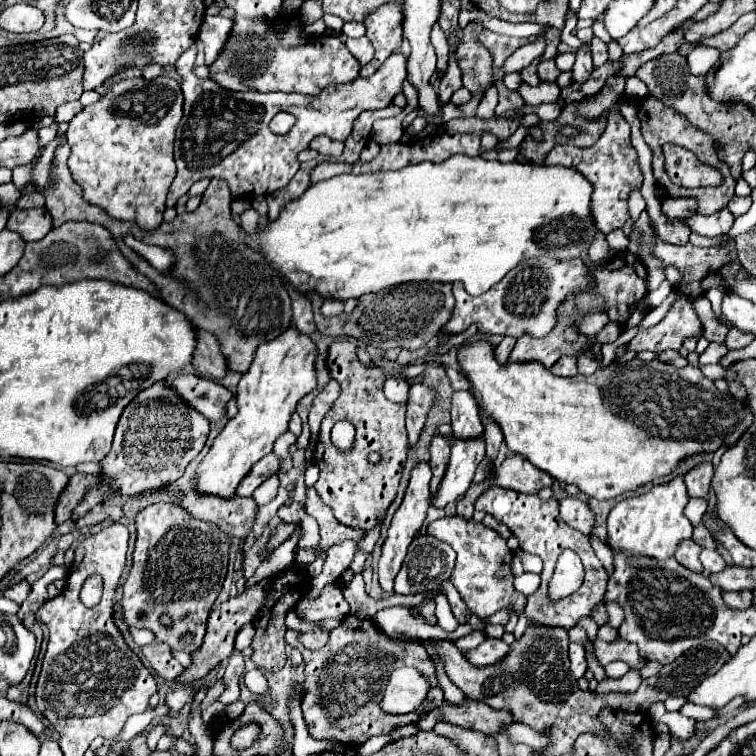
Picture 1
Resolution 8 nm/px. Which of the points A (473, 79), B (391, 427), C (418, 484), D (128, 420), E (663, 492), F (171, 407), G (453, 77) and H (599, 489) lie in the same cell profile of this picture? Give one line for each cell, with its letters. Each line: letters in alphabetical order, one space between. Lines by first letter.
A
B
C
D F
E
G
H

